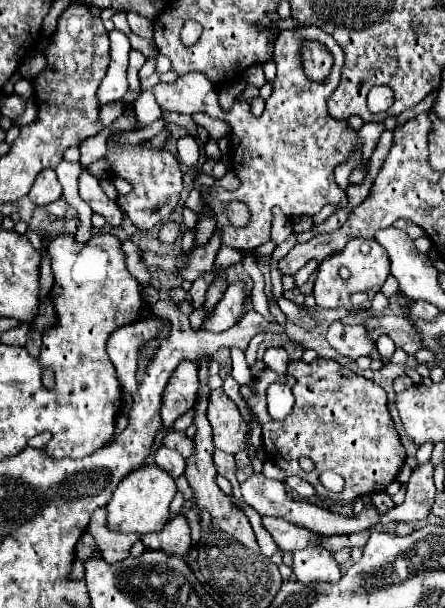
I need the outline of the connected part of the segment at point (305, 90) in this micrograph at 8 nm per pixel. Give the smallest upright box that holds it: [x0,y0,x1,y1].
[153,27,361,251]

